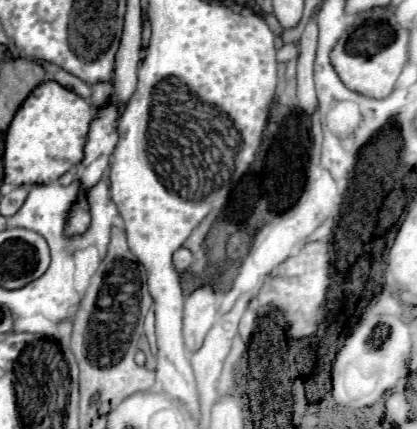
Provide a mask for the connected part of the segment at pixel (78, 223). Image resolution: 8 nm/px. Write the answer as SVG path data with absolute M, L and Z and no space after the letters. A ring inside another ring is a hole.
M80 198L74 204L74 210L70 212L70 222L66 226L66 234L82 234L82 230L86 230L86 226L90 224L90 214L86 210L86 198Z

